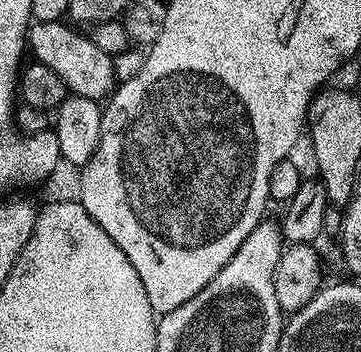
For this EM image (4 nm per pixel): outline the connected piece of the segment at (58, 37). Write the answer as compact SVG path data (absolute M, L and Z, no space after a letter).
M63 21L30 24L25 43L30 54L31 51L35 54L32 55L34 62L51 67L53 73L57 73L60 84L64 88L67 86L66 90L70 94L89 97L96 101L106 100L117 86L112 53L99 48L94 38L86 39L79 32L70 31L65 24Z

